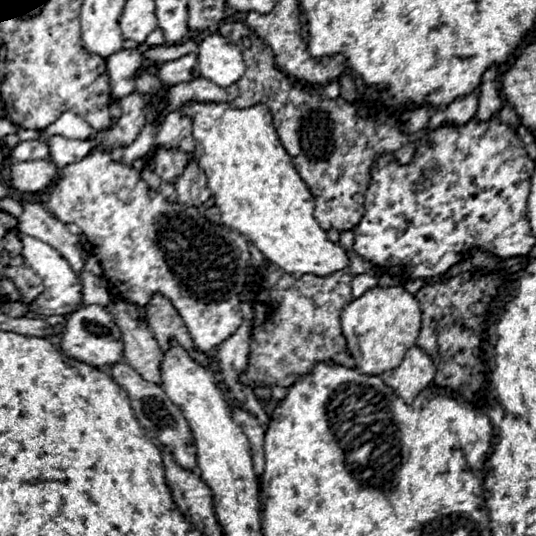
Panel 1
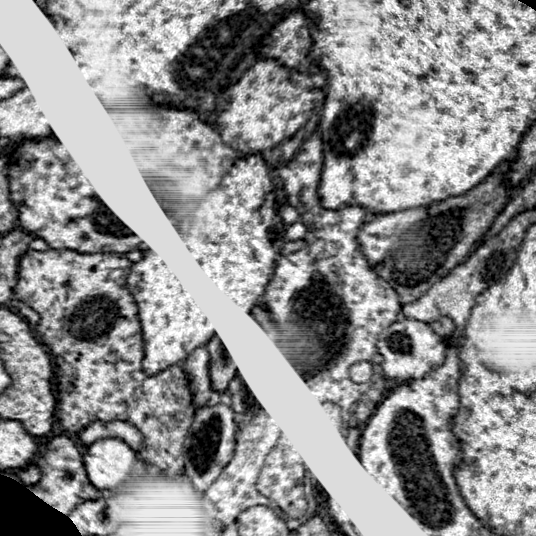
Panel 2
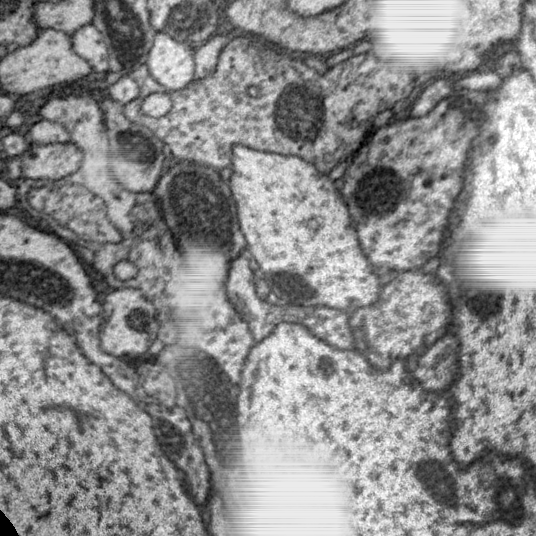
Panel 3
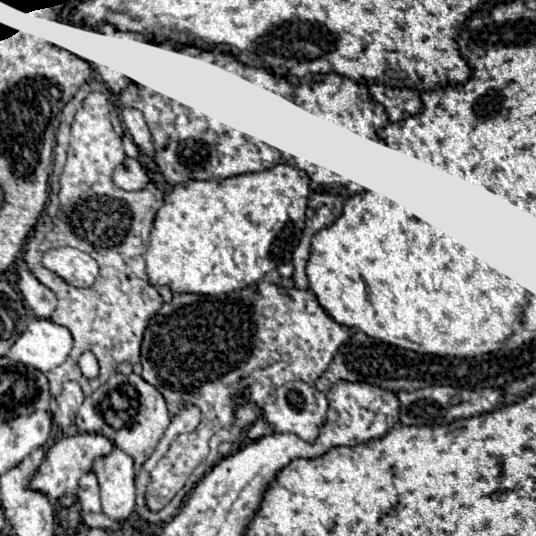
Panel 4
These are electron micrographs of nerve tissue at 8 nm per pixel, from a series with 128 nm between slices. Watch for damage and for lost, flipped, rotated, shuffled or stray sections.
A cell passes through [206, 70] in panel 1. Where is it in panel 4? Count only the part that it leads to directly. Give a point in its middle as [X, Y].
[44, 345]

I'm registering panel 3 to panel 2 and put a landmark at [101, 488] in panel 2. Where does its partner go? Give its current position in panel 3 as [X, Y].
[154, 47]

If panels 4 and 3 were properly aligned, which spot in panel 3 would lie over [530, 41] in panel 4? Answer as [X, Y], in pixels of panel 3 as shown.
[497, 509]

